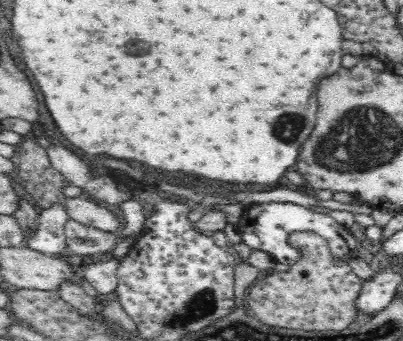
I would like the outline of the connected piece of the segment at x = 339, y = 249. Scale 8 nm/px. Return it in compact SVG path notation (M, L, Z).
M292 202L252 204L244 210L244 216L238 224L242 228L242 242L250 250L262 250L262 252L270 254L272 258L278 258L280 264L288 264L288 266L292 266L300 258L300 252L294 250L288 244L290 234L312 232L312 234L326 238L330 242L330 250L332 250L334 258L348 258L352 252L356 252L356 244L360 242L360 240L354 238L354 232L350 232L350 228L346 228L344 224L338 224L336 220L326 216L322 210L306 208L306 206L300 206L300 204L292 204Z

